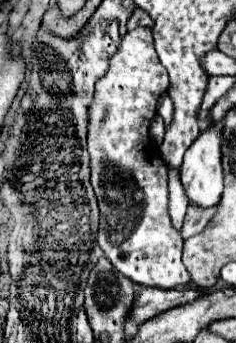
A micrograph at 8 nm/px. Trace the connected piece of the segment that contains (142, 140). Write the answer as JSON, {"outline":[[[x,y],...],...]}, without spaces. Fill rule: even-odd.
{"outline":[[[137,27],[123,35],[117,53],[109,61],[105,77],[97,81],[93,105],[89,107],[87,117],[87,151],[91,157],[91,185],[101,213],[97,243],[107,255],[107,259],[113,263],[113,267],[121,271],[127,279],[143,287],[157,287],[157,289],[175,289],[191,281],[189,271],[181,261],[183,239],[179,231],[171,225],[167,211],[165,163],[161,161],[159,155],[151,155],[151,151],[155,151],[155,145],[149,139],[149,125],[157,113],[157,101],[167,89],[169,89],[169,75],[155,53],[151,29]]]}

